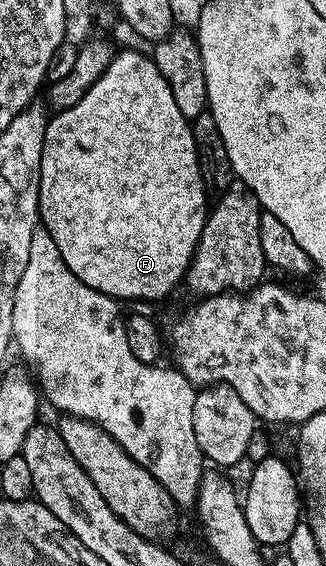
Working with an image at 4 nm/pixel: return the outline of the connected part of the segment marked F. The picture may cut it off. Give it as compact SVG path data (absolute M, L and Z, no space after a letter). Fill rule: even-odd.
M117 51L108 69L89 86L86 94L82 94L82 98L74 102L70 110L55 113L48 121L40 167L40 224L53 238L54 246L58 246L66 266L70 266L70 270L78 279L86 282L86 286L112 297L117 302L134 300L160 302L163 296L168 296L175 290L179 280L181 283L187 277L188 267L198 238L204 229L204 223L208 220L209 211L210 197L204 189L204 175L200 169L200 155L194 142L192 126L182 114L182 110L178 110L178 105L174 102L174 93L170 91L166 78L162 78L151 55Z

